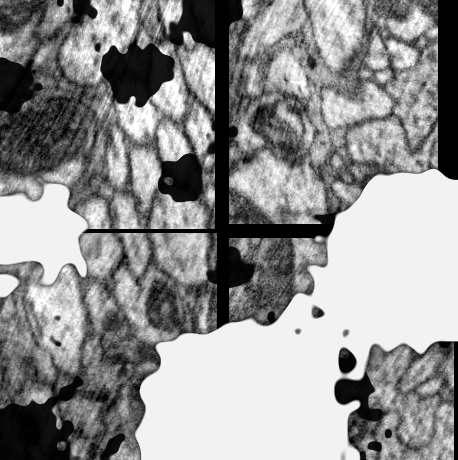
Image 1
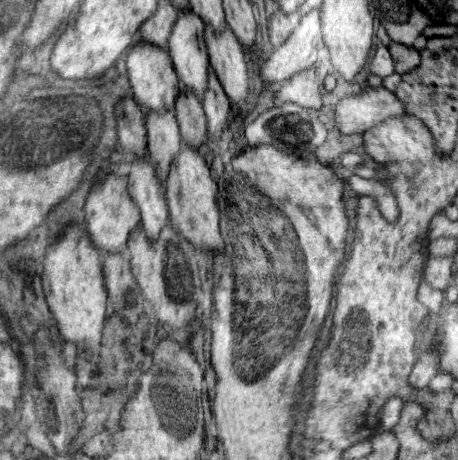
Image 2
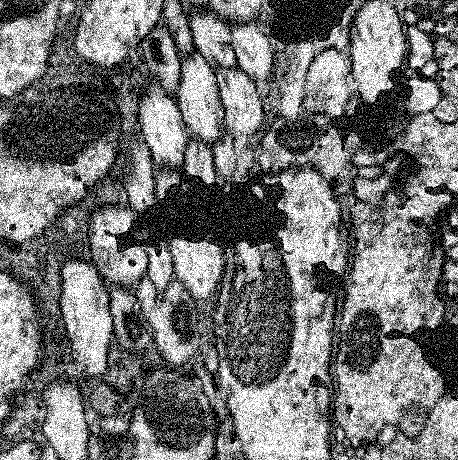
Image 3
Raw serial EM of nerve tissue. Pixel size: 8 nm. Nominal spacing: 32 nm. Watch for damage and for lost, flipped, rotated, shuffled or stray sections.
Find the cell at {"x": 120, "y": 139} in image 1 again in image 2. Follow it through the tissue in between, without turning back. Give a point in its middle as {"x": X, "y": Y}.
{"x": 131, "y": 125}

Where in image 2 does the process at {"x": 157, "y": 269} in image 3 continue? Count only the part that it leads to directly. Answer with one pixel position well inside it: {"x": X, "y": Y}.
{"x": 151, "y": 199}

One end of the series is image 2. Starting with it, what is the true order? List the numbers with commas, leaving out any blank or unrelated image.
2, 1, 3

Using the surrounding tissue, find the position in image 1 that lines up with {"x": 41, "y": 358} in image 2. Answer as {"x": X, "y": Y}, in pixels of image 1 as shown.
{"x": 19, "y": 365}

